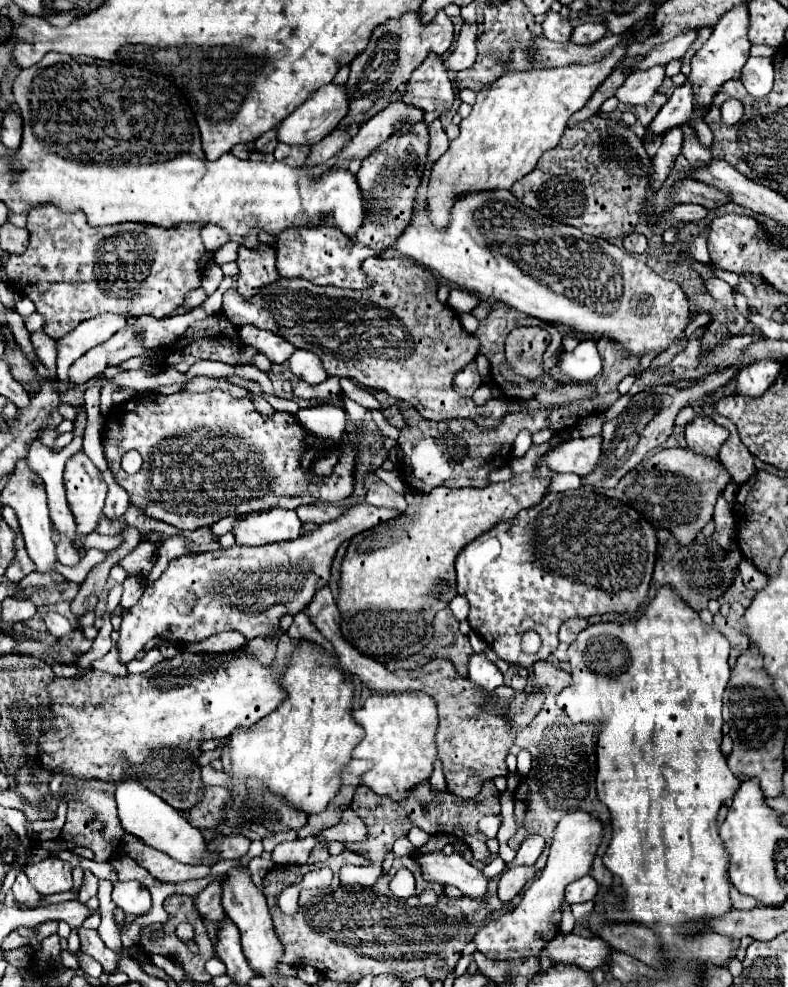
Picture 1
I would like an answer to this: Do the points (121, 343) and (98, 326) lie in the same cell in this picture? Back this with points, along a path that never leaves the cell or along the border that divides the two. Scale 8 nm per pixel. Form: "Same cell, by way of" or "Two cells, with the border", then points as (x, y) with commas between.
Two cells, with the border (72, 386), (68, 376), (72, 364), (93, 347), (105, 343), (107, 339), (110, 339), (119, 331), (125, 330), (131, 325)

